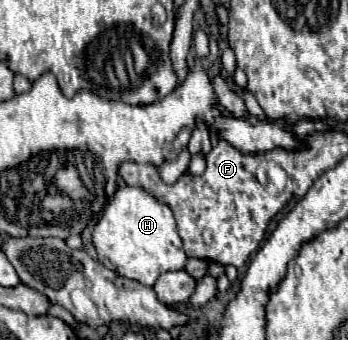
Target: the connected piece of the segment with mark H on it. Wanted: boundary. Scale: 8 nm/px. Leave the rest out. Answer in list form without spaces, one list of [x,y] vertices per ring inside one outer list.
[[[119,187],[93,229],[97,259],[111,271],[143,285],[153,285],[161,273],[181,271],[187,263],[179,229],[169,205],[143,187]]]

